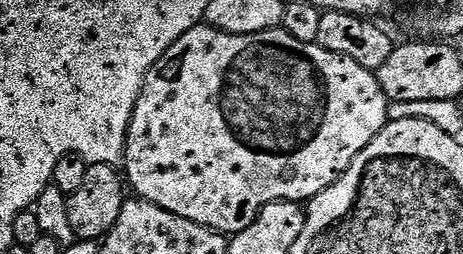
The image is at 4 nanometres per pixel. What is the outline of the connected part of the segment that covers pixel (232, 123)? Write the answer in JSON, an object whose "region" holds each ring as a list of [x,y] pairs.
{"region":[[[208,23],[196,25],[187,35],[183,35],[173,44],[147,71],[143,91],[139,95],[137,105],[133,108],[133,121],[125,136],[125,156],[123,158],[123,177],[128,188],[133,189],[138,198],[155,203],[155,207],[163,207],[163,211],[171,211],[171,215],[179,215],[183,219],[191,219],[191,223],[199,223],[208,229],[214,229],[222,235],[236,235],[259,216],[262,209],[280,201],[308,203],[319,196],[327,187],[331,187],[351,167],[355,155],[371,143],[383,131],[391,120],[389,114],[391,102],[389,96],[379,87],[374,70],[359,67],[355,59],[347,59],[343,55],[335,55],[323,46],[311,43],[299,43],[292,35],[287,35],[283,28],[271,31],[259,31],[255,35],[231,35],[218,29],[212,29]]]}

